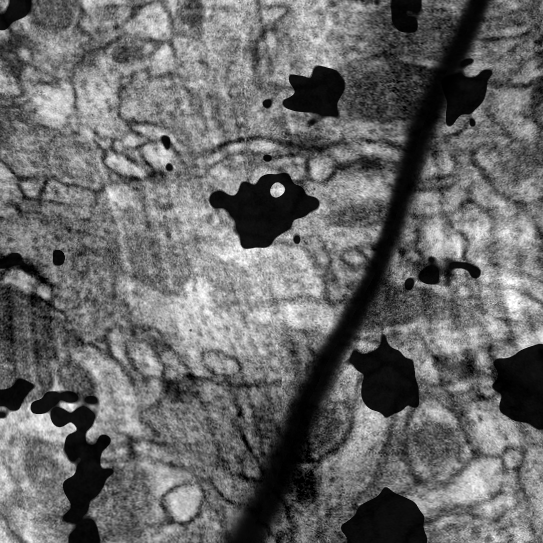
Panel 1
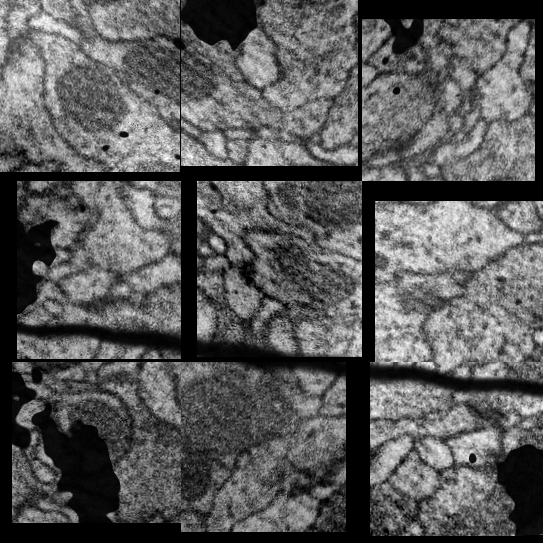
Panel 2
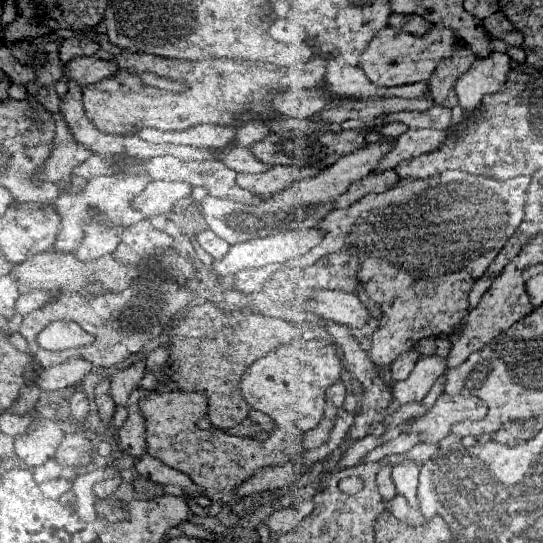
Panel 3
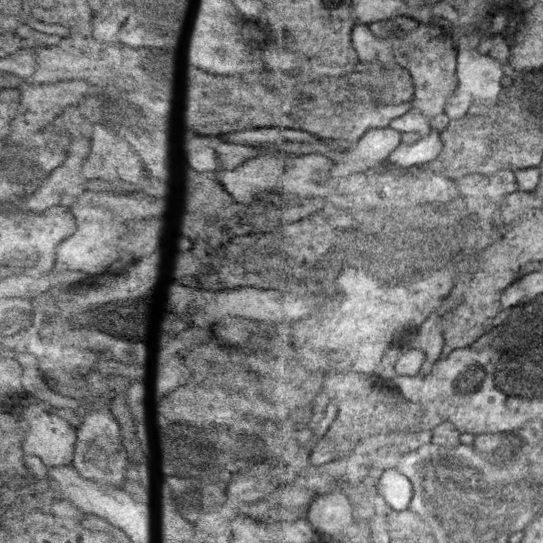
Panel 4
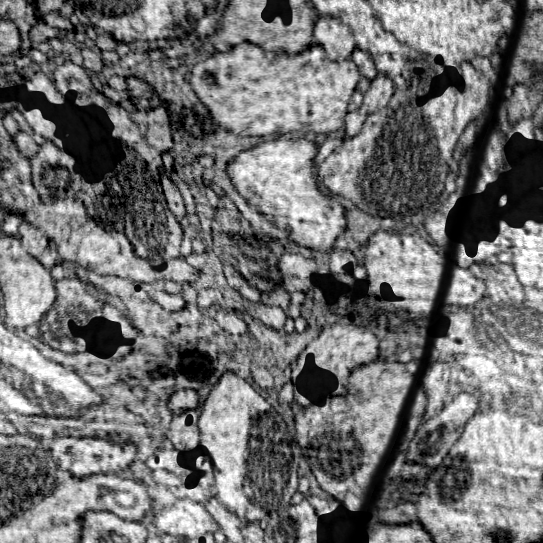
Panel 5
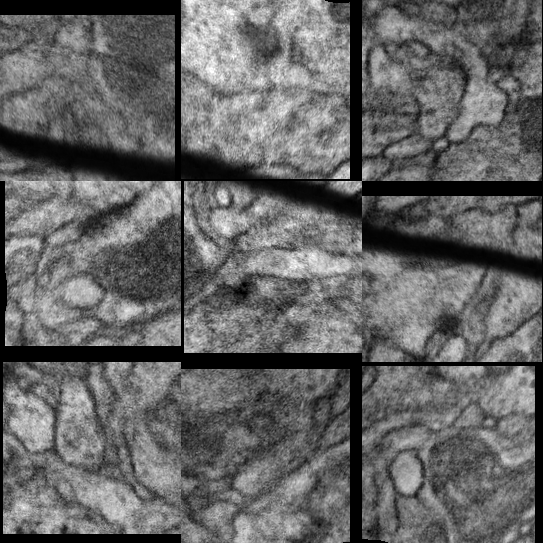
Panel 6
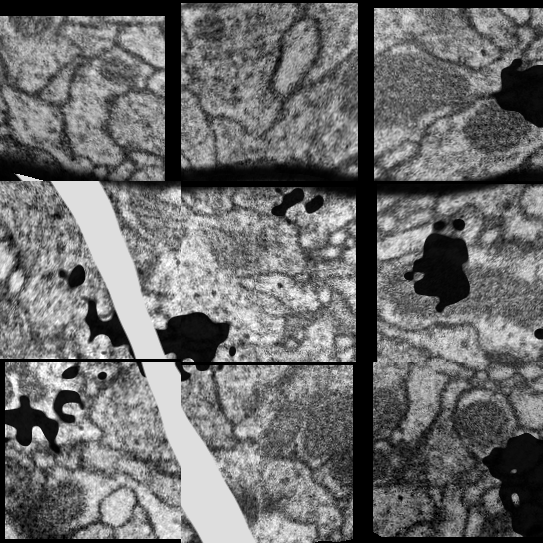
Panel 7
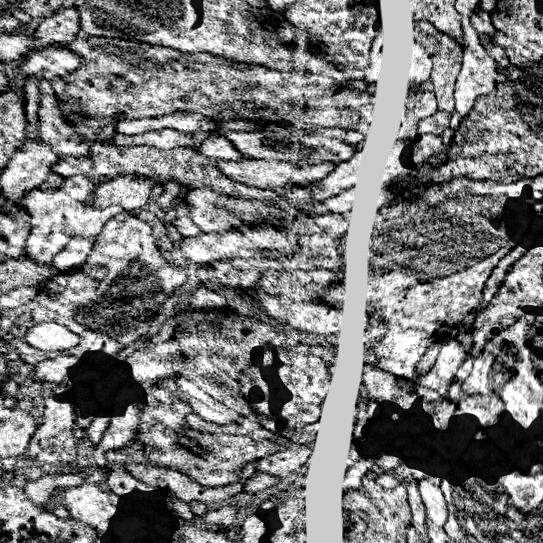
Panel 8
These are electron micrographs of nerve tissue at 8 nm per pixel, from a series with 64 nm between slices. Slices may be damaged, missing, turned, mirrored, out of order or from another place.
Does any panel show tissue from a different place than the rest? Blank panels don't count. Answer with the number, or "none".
5

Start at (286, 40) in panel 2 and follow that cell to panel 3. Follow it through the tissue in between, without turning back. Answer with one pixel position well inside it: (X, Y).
(342, 12)

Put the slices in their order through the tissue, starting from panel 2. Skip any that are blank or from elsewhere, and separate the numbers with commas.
2, 7, 1, 4, 6, 8, 3

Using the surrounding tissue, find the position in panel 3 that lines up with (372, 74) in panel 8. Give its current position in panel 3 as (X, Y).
(374, 68)

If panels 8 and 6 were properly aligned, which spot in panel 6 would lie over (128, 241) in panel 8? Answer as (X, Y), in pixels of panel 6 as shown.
(174, 190)

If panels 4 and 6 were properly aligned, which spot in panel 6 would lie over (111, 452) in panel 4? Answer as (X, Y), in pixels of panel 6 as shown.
(90, 434)

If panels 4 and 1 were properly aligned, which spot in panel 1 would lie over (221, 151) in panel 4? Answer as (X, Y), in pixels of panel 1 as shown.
(300, 162)

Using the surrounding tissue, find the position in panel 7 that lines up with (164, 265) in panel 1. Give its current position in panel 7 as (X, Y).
(166, 217)

